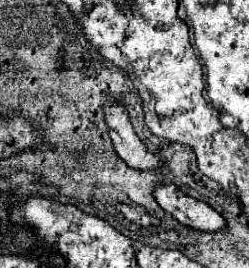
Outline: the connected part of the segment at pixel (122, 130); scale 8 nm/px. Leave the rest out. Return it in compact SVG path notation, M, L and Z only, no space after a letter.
M118 101L106 105L104 121L120 159L124 159L134 169L158 169L158 157L154 157L140 141L140 137L134 133L124 105L120 105Z

